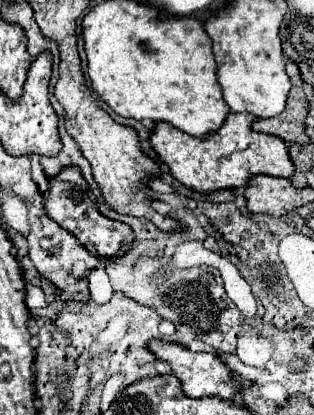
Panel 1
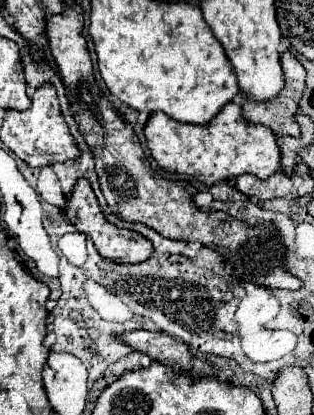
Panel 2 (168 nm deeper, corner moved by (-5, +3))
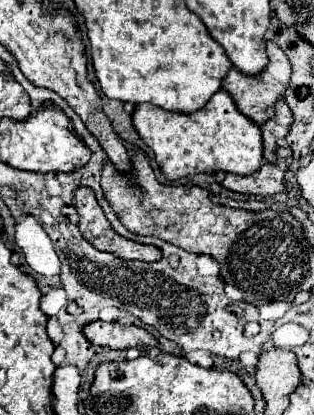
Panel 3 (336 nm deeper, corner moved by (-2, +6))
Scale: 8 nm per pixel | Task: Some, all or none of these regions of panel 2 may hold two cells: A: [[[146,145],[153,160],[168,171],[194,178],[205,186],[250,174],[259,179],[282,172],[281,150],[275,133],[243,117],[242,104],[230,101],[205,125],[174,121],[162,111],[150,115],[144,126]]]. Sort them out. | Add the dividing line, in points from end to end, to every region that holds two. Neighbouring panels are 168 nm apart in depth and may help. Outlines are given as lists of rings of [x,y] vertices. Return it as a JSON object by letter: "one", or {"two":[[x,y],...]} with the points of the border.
{"A":"one"}

